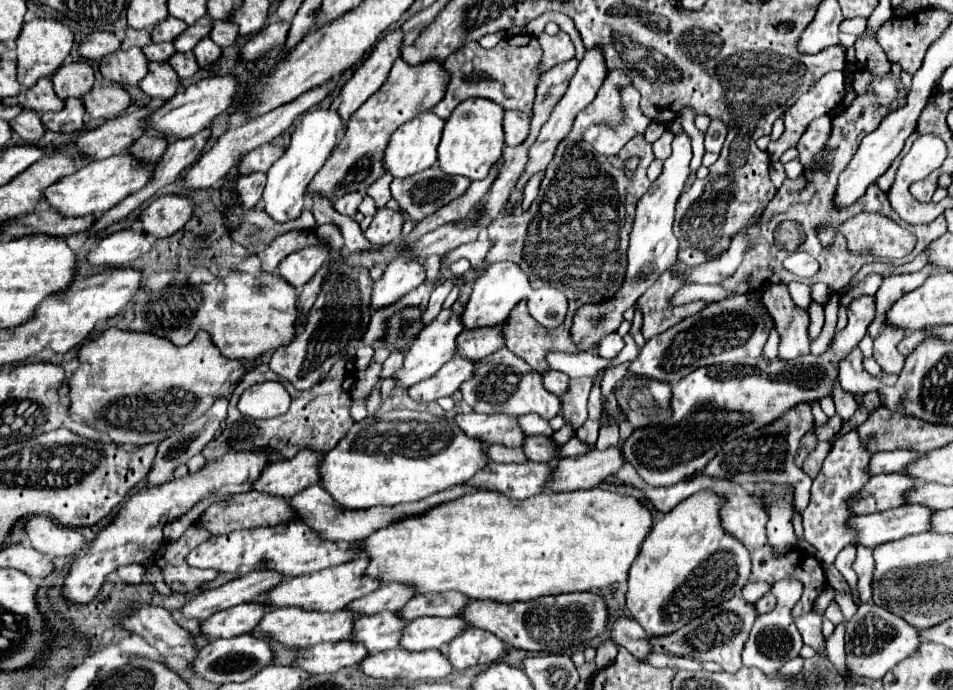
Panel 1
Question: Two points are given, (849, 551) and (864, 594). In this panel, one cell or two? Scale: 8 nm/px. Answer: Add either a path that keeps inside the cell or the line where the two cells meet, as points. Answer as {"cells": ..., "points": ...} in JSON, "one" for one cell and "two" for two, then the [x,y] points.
{"cells":"two","points":[[856,545],[856,560],[853,564],[853,570],[856,572],[857,575],[856,591]]}

